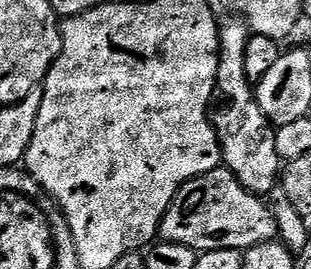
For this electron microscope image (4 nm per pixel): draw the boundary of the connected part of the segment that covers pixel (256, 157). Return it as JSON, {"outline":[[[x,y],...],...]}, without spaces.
{"outline":[[[229,17],[220,24],[221,52],[219,73],[213,90],[215,110],[211,122],[221,146],[221,162],[251,193],[268,197],[278,186],[283,161],[275,150],[275,128],[259,109],[254,84],[247,77],[247,41],[251,28],[240,17]]]}

